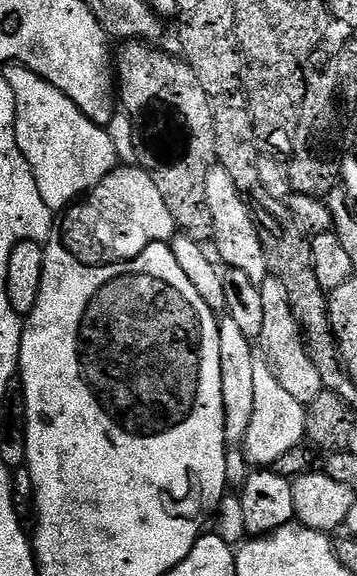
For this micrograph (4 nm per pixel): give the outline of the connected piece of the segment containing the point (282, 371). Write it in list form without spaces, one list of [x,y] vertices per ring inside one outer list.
[[[270,276],[261,283],[259,290],[264,319],[257,346],[259,350],[263,349],[262,361],[275,371],[275,375],[279,377],[281,388],[285,388],[289,392],[289,396],[293,396],[293,400],[308,404],[316,400],[324,389],[317,367],[313,365],[307,346],[303,343],[303,331],[300,330],[297,320],[293,316],[293,308],[289,308],[289,292],[285,292],[285,284],[281,284],[281,280]]]

